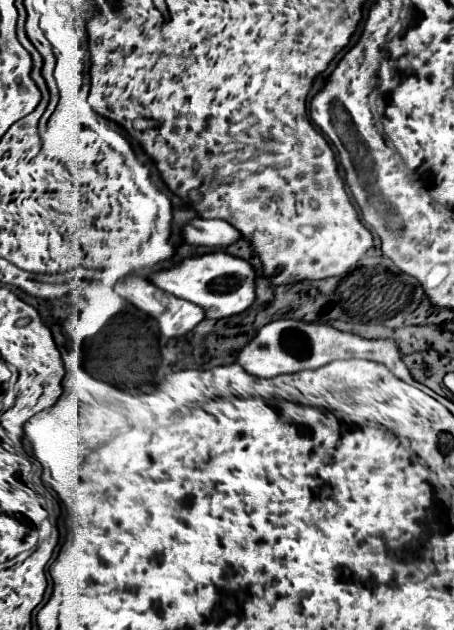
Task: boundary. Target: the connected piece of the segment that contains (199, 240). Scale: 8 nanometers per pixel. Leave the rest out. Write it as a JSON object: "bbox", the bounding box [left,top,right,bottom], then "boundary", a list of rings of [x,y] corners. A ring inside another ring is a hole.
{"bbox":[182,218,240,246],"boundary":[[[192,218],[182,226],[182,238],[186,244],[194,246],[230,246],[240,234],[228,222]]]}

